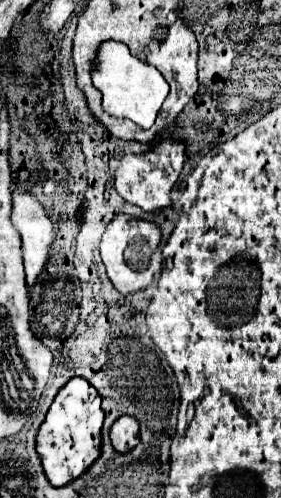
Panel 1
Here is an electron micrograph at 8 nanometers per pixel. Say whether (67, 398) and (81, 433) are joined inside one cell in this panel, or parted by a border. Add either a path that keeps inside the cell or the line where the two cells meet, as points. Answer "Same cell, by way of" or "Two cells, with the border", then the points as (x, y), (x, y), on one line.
Same cell, by way of (70, 417)

